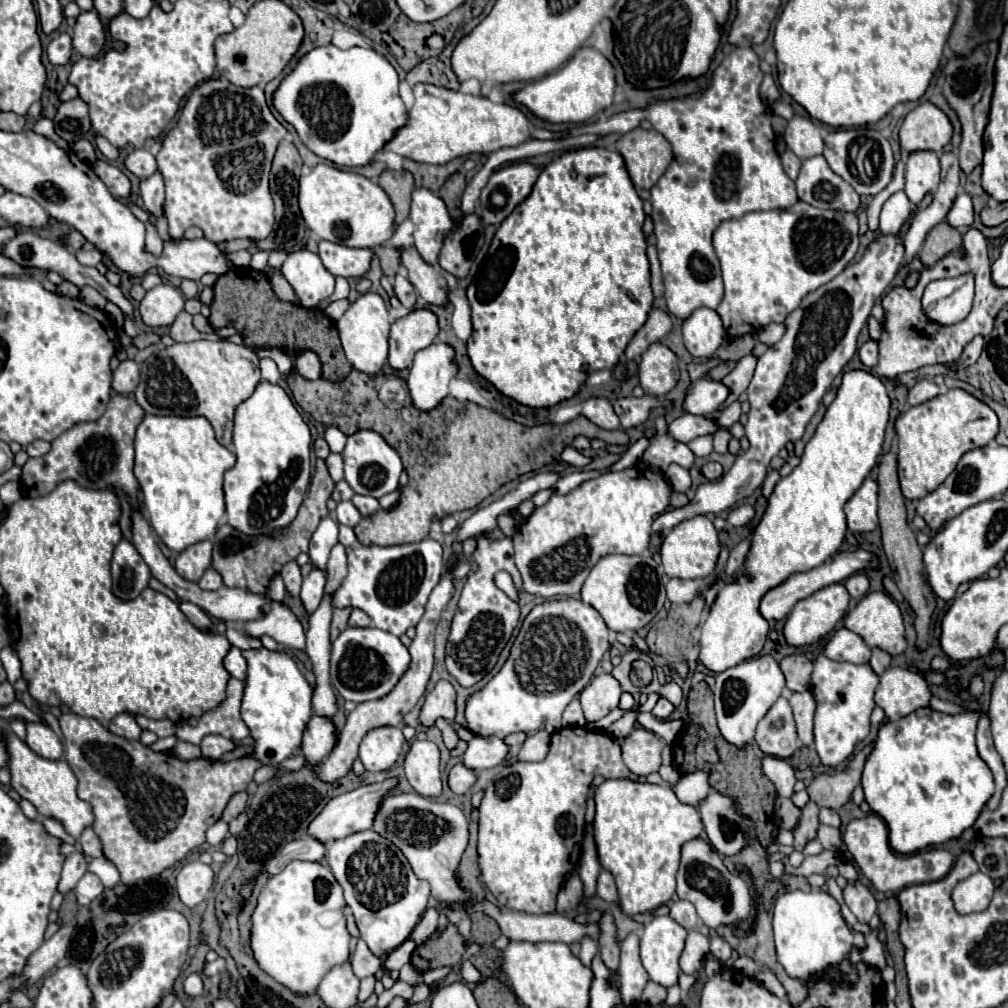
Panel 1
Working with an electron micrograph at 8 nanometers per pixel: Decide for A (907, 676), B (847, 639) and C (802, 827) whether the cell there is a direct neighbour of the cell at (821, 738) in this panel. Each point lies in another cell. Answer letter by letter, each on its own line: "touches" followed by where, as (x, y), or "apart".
A: touches (875, 691)
B: touches (842, 661)
C: apart

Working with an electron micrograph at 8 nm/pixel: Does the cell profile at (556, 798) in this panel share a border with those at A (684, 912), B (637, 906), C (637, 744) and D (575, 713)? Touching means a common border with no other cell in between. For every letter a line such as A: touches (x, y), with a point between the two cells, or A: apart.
A: apart
B: touches (622, 778)
C: touches (624, 762)
D: touches (574, 726)

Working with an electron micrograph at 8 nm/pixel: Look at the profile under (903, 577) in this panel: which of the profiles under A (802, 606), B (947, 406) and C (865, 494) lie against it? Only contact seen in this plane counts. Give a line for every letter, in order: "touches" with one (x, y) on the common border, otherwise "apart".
A: apart
B: touches (898, 477)
C: touches (877, 502)

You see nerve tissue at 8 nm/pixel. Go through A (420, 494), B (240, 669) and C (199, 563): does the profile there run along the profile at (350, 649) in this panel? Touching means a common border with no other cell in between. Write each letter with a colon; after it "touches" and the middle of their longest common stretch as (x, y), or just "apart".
A: apart
B: apart
C: apart

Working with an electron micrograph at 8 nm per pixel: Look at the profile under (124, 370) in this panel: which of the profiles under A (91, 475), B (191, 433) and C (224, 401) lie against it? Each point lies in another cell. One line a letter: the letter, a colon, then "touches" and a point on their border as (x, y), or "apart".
A: touches (122, 393)
B: apart
C: touches (139, 378)

